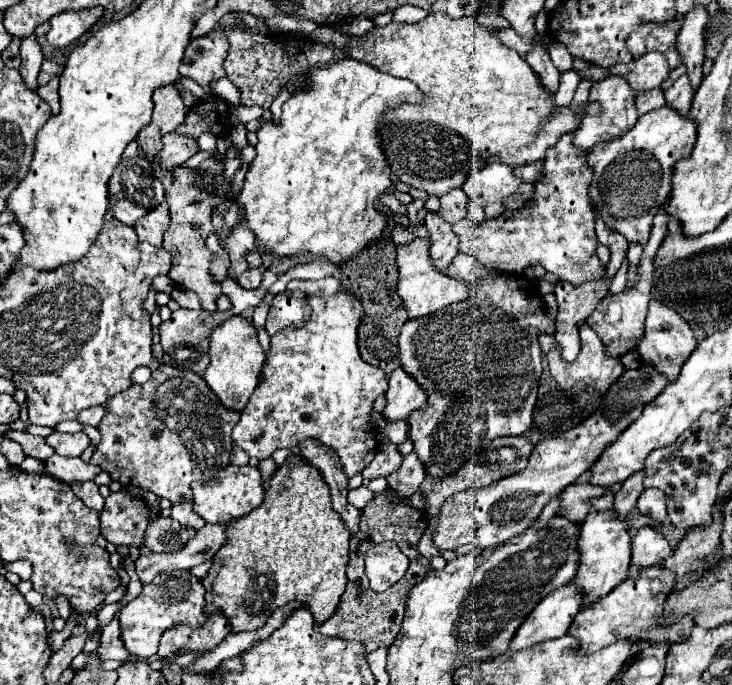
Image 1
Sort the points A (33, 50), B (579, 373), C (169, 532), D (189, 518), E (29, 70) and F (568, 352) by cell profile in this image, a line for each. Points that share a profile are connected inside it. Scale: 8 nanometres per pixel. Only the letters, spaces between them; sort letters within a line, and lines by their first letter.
A E
B
C
D
F

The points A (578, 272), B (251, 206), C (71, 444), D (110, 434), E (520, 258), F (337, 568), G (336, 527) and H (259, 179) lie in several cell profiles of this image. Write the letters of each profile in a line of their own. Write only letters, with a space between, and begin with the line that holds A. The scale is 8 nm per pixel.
A E
B H
C
D
F G

